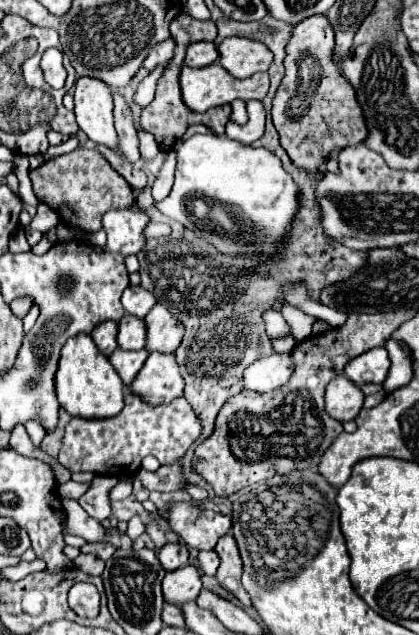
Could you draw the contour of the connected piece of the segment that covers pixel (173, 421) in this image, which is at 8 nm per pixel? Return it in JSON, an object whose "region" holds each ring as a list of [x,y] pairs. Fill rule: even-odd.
{"region":[[[127,393],[125,407],[131,407],[131,411],[121,411],[117,417],[103,421],[73,417],[65,427],[57,457],[59,463],[63,463],[69,471],[93,471],[97,475],[129,477],[137,473],[145,455],[155,455],[161,465],[179,461],[201,433],[201,423],[183,397],[163,407],[149,407],[145,401],[139,401],[139,397]]]}

